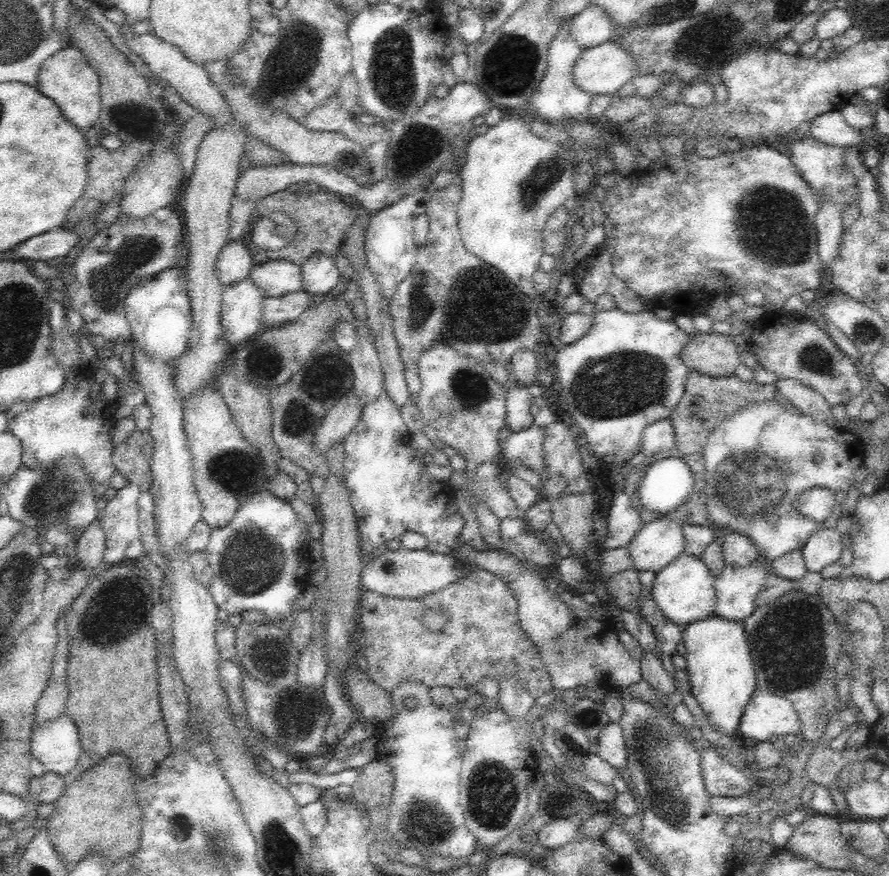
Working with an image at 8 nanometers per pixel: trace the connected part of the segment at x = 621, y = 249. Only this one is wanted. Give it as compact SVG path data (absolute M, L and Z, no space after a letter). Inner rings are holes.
M750 143L743 144L737 152L725 152L712 158L698 157L696 153L687 154L683 150L669 157L662 154L647 169L637 169L626 177L615 179L615 185L607 189L606 200L601 202L601 207L607 219L613 224L613 229L607 234L605 242L609 242L613 248L611 264L614 276L645 301L650 300L655 306L671 308L679 315L692 316L700 312L703 305L708 305L708 299L721 295L741 295L743 289L747 287L758 288L765 295L764 306L773 311L781 310L786 300L794 294L800 295L805 290L818 289L826 268L818 255L817 228L814 224L819 204L819 197L796 170L789 156L774 148L753 146L753 143Z

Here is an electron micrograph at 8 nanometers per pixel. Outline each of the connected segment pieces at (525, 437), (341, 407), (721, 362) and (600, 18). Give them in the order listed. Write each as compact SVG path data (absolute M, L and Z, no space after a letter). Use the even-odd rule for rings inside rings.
M536 423L532 427L512 432L501 442L502 450L498 461L504 469L512 463L522 463L541 476L542 483L549 477L544 467L543 442L547 428Z
M353 388L334 404L314 436L314 447L321 458L333 444L342 442L356 428L362 412L363 401L359 400Z
M718 333L691 336L690 342L682 350L681 359L690 370L711 377L732 376L741 362L739 358L739 344L734 341L732 336L722 336Z
M593 4L588 5L586 10L574 15L569 21L571 35L584 49L610 41L611 32L616 26L603 8Z

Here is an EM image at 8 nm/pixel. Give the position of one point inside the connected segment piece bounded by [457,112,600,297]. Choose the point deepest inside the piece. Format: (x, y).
(511, 180)

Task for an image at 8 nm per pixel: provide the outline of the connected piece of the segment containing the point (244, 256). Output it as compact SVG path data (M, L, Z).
M244 238L234 242L229 240L221 248L216 265L218 277L224 286L229 286L232 282L240 282L244 278L248 279L250 272L256 266Z

